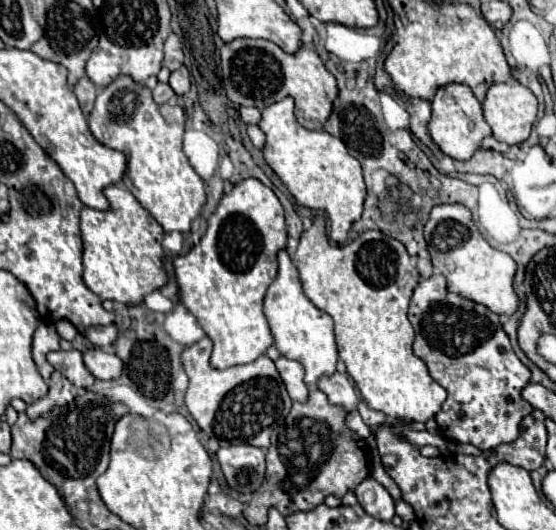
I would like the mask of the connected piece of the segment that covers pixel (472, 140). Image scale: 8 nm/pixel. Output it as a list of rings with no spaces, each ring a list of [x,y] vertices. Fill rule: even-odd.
[[[451,83],[437,89],[431,107],[433,107],[433,117],[429,121],[429,133],[433,141],[439,145],[439,149],[451,159],[461,159],[461,161],[469,159],[481,147],[481,141],[485,137],[491,137],[491,129],[483,117],[483,107],[467,85]]]

